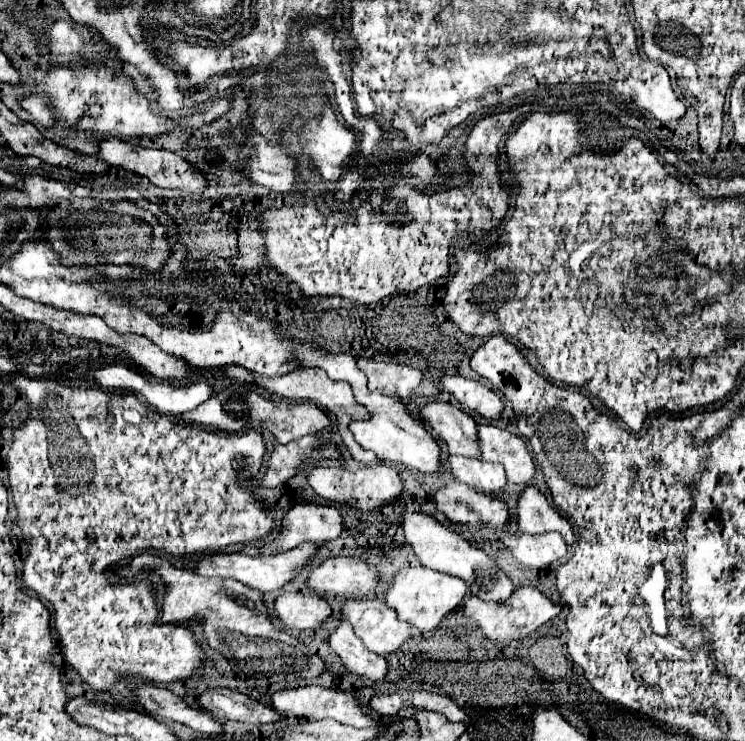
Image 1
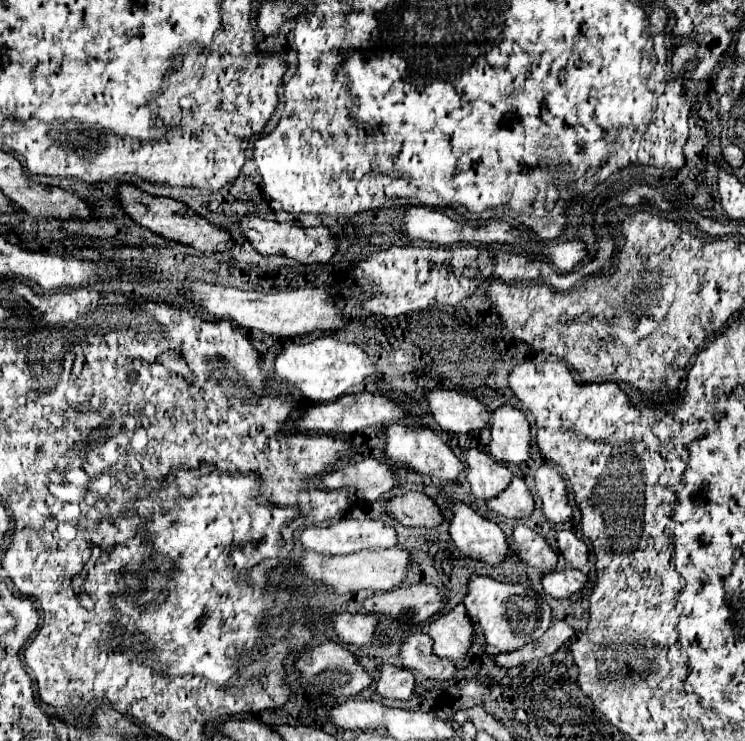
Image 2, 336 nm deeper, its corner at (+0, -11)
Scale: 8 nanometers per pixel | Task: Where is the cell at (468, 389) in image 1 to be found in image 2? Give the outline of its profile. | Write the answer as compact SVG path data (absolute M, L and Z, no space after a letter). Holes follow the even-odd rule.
M503 404L493 412L491 456L507 466L519 466L531 460L531 426L521 410Z

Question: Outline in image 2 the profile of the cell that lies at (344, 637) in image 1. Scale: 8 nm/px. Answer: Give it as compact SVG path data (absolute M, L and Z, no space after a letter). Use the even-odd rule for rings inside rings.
M393 664L383 666L381 678L377 682L377 694L381 694L383 698L407 700L411 698L413 690L415 690L415 676L411 670Z

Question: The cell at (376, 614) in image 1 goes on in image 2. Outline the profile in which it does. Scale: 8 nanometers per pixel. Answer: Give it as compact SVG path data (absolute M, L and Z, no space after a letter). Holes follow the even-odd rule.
M407 632L407 638L401 646L401 662L405 668L439 682L451 680L457 672L455 662L435 656L433 640L423 632Z

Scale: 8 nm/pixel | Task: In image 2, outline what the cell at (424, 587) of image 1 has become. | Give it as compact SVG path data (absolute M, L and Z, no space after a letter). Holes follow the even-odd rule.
M457 604L451 612L443 614L429 624L429 636L433 638L433 650L439 658L465 660L471 648L473 622L467 618L465 606Z

